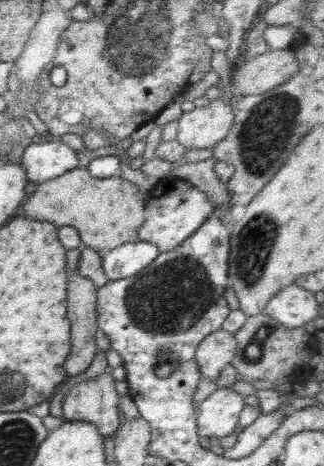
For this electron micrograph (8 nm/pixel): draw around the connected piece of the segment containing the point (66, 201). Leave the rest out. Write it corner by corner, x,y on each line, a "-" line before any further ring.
78,167
37,185
37,190
26,195
20,207
27,218
74,227
84,246
102,254
136,241
138,229
146,220
146,198
135,184
120,176
98,179

